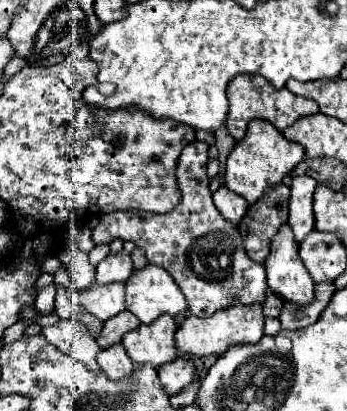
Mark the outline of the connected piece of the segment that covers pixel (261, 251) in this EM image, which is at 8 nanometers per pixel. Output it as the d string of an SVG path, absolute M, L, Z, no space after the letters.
M284 183L266 189L266 193L250 205L244 219L238 223L244 249L254 263L266 261L272 237L288 223L288 199L290 189Z

